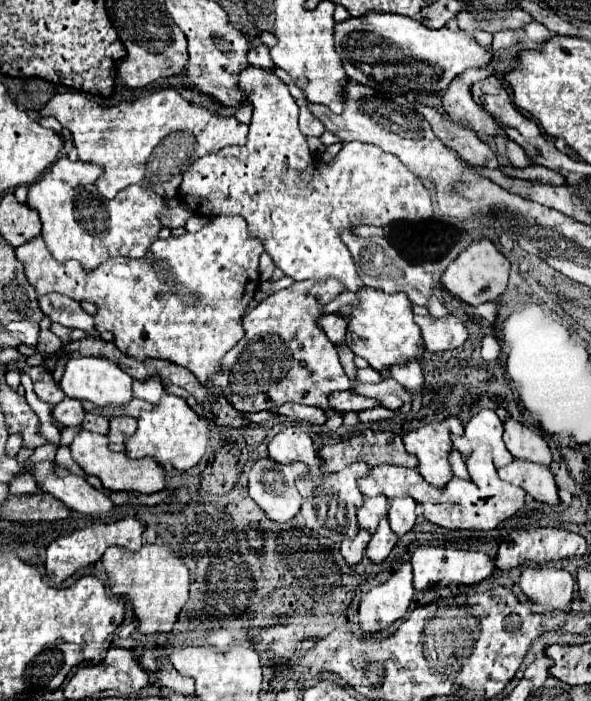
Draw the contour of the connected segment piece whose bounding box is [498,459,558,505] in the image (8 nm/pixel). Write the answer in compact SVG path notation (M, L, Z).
M514 459L512 463L498 469L498 477L522 487L536 501L558 505L558 487L554 483L554 475L542 463Z

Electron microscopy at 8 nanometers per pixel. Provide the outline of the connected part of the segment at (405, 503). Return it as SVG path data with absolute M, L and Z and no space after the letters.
M408 497L400 499L390 499L390 509L388 509L388 521L392 531L400 537L406 531L414 527L416 521L416 501Z

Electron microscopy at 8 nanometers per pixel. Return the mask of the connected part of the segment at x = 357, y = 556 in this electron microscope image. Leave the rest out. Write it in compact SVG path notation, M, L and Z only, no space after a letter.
M358 529L358 533L356 533L354 539L344 537L341 542L340 551L341 554L344 555L344 559L346 559L348 565L360 563L368 541L370 541L370 531L364 531L364 529Z

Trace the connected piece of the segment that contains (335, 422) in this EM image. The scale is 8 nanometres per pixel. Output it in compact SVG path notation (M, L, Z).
M331 409L326 410L324 412L327 415L327 421L325 423L325 426L330 432L337 432L343 424L342 414L336 413Z

